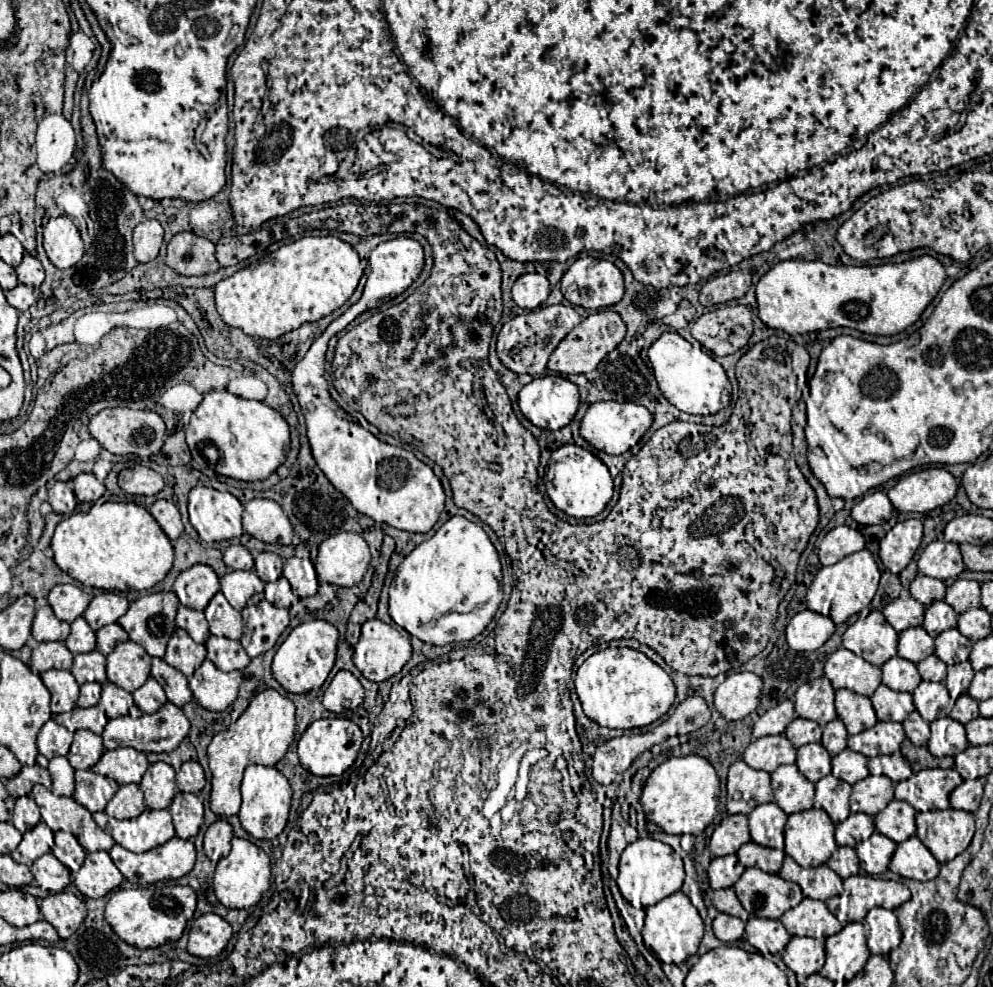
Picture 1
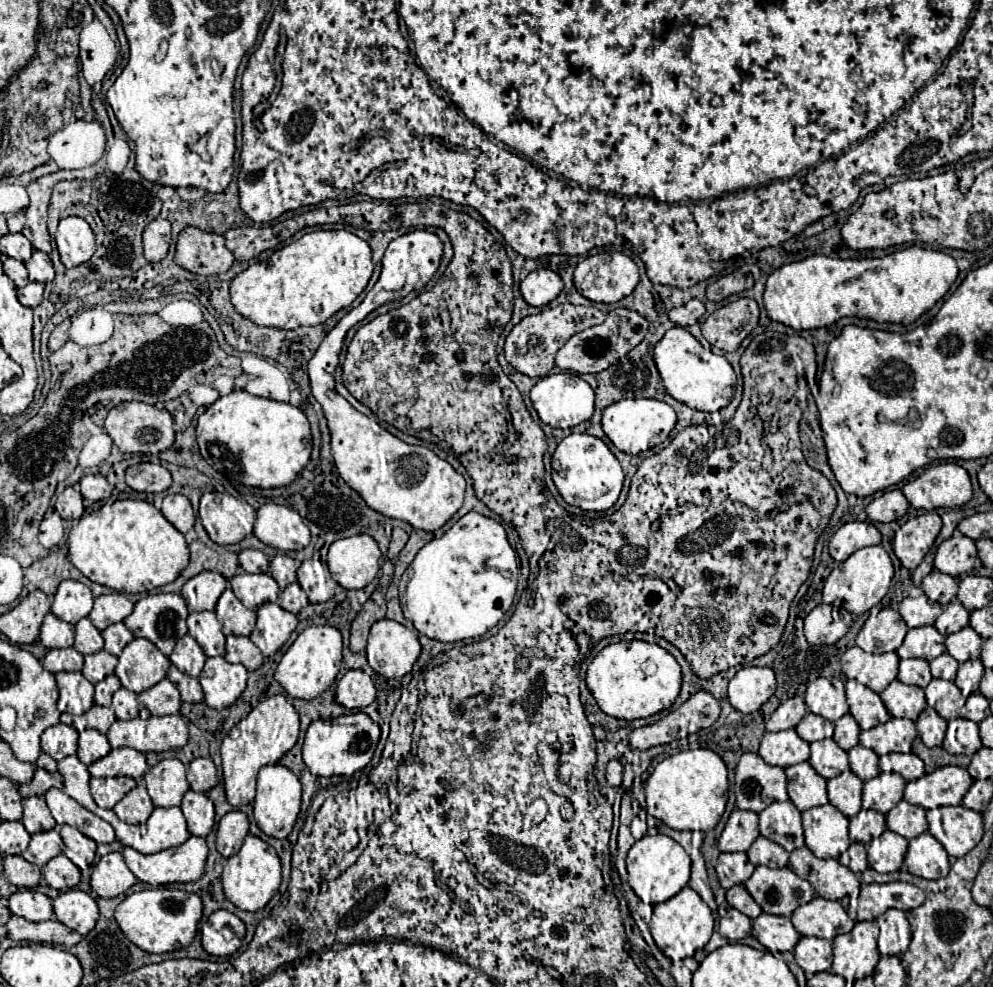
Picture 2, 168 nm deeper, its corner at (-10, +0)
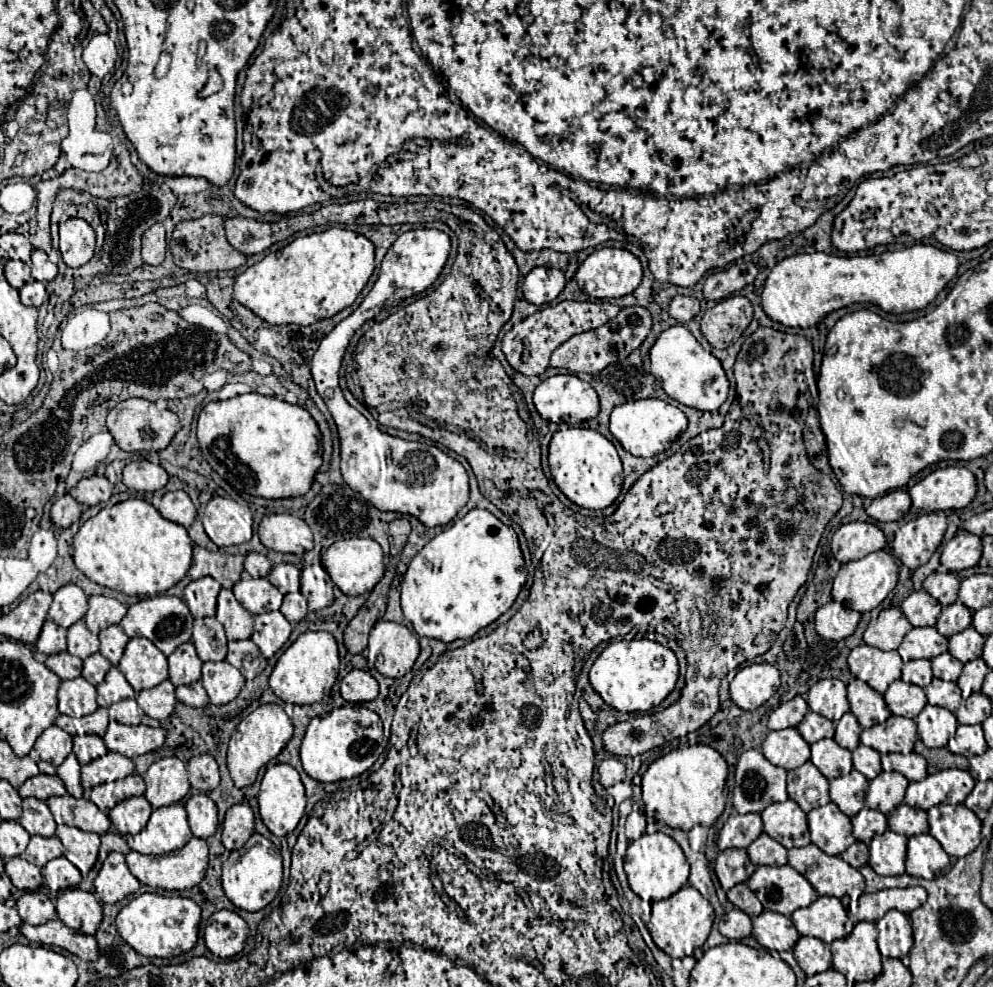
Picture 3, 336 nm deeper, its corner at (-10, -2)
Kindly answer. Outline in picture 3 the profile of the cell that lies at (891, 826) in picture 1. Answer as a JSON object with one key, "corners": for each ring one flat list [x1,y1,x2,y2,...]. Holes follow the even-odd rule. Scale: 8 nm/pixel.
{"corners":[[901,803,895,811,891,811,887,815,889,821,889,829,905,835,905,837,913,837,913,835,921,835,929,831,929,823,927,823,927,811,923,809,913,809,905,803]]}

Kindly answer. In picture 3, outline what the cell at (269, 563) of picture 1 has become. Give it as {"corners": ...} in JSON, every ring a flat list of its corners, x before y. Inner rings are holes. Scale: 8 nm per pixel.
{"corners":[[281,563,281,565,275,565,269,573,269,581,283,593,293,593,293,591,299,591,299,577,301,577,301,571,291,565,291,563]]}

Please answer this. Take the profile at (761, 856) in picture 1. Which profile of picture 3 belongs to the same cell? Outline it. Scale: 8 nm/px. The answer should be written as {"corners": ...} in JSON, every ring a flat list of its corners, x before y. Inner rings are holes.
{"corners":[[761,833,749,847,747,847,749,859,755,865,785,865,787,863,787,849,771,839,767,833]]}

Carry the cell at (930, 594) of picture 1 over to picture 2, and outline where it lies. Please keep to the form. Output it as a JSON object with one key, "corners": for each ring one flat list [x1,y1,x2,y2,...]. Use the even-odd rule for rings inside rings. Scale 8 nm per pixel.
{"corners":[[933,569,921,583,925,595,931,599,931,601,937,601,941,605,949,603,955,599,957,595,957,581,951,577,951,575,943,575,939,573,937,569]]}

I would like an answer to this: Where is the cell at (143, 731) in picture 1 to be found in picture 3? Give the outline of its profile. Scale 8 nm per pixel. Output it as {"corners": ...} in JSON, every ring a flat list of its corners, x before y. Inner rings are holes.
{"corners":[[111,721,107,727,107,733,103,735,103,741,109,751,121,753,133,759,159,749,165,743,165,731,163,727,153,729,147,725,123,725,123,723]]}

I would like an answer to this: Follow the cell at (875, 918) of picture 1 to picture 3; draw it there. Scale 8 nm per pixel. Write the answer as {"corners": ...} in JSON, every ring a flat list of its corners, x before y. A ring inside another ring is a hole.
{"corners":[[891,909,883,919,877,921,879,929,879,951,883,957,903,959,913,947,913,931,907,913]]}

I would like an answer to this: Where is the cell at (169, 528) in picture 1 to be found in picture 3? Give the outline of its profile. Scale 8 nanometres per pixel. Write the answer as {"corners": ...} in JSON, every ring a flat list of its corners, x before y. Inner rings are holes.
{"corners":[[167,491,161,499,161,505,159,505,159,513,173,521,173,523,179,523,183,527,191,527,193,521,195,521,195,505,191,501,191,497,185,493,185,491]]}

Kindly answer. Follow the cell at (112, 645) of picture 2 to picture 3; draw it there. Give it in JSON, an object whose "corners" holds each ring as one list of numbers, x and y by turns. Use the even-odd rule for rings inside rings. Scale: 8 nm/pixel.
{"corners":[[111,625,111,627,107,627,107,629,103,629,103,631,99,633,99,641,101,641,99,653,101,653,107,661,111,661,113,665,117,665,119,659,121,659,121,655,123,655,123,649,125,649,129,637,121,631,119,625]]}

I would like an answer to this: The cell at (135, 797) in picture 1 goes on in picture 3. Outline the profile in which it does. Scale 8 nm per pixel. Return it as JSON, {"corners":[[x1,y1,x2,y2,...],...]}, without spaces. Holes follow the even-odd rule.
{"corners":[[129,797,109,811,111,825,121,835,137,835,149,821,151,805,145,797]]}

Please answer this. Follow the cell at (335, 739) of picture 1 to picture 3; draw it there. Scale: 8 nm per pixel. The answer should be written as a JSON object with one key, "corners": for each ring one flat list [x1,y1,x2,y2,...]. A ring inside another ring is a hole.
{"corners":[[343,705,333,709,325,717,315,717,309,723,301,745,301,761,309,777,323,783,333,783,359,777,361,773,371,769,385,747,387,741,383,737,383,723,379,715,369,711,367,707]]}

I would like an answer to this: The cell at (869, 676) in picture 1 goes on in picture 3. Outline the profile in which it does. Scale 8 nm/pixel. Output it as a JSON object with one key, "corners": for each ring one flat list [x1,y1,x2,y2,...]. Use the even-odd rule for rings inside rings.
{"corners":[[863,643,849,653,847,661,851,673,879,693,885,693,893,681,901,679,903,661,897,651,881,651]]}

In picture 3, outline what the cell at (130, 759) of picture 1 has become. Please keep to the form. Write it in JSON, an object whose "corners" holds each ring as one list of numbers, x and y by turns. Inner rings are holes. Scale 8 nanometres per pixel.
{"corners":[[107,753,87,765,81,767,81,787,83,791,89,791,95,785,123,779,135,771,135,765,131,759,119,755,119,753]]}

